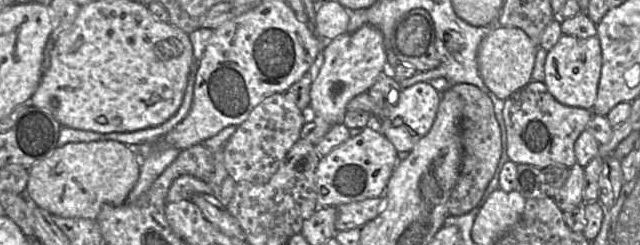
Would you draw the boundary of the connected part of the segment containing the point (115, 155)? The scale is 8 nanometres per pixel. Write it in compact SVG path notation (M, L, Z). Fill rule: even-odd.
M117 141L67 143L29 169L25 195L52 215L96 219L103 205L120 206L127 200L140 166L133 147Z

